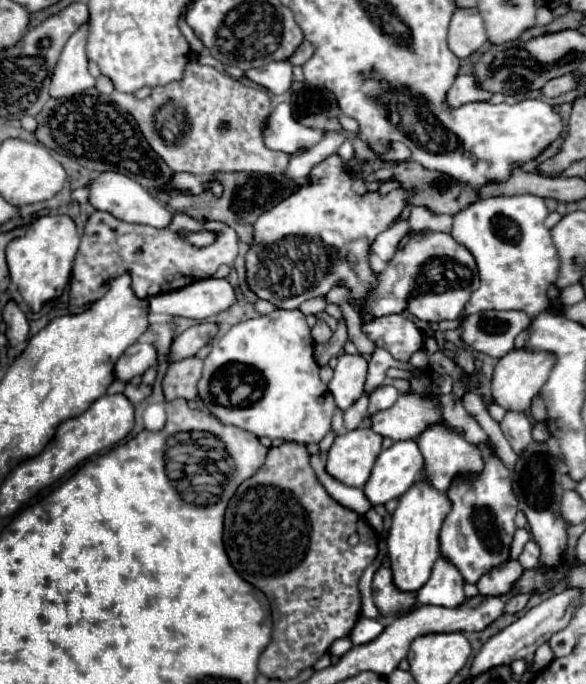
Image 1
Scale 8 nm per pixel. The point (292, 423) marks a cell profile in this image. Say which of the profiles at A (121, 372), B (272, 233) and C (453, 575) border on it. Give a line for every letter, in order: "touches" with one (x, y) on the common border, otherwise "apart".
A: apart
B: touches (287, 309)
C: apart

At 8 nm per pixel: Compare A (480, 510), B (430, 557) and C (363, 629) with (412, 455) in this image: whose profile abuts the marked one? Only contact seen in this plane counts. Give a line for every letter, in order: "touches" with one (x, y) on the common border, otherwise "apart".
A: apart
B: touches (409, 486)
C: apart

